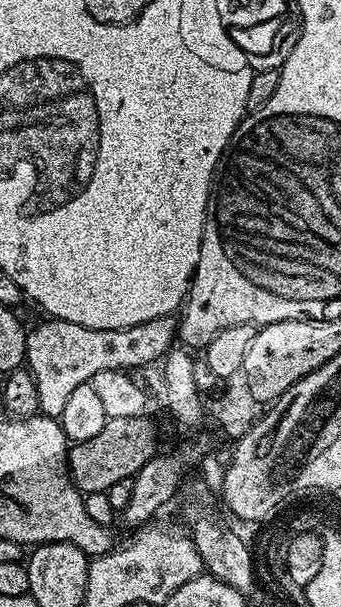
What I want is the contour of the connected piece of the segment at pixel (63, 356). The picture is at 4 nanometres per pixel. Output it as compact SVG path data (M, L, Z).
M173 316L148 319L148 323L127 329L89 329L80 327L80 323L42 320L46 321L27 332L24 365L34 380L38 407L44 417L61 418L64 403L68 403L68 395L72 395L76 387L89 383L96 371L138 371L134 369L141 365L161 362L176 345L176 321Z

